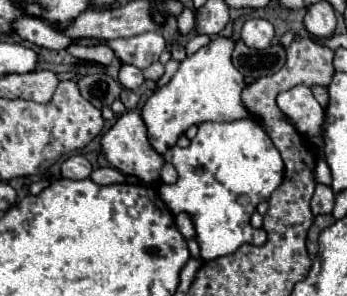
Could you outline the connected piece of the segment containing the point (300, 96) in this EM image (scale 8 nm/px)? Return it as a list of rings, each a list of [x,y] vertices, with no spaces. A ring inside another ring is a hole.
[[[293,87],[291,91],[279,93],[279,109],[287,115],[295,129],[303,135],[317,137],[323,133],[325,109],[315,101],[309,87]]]

